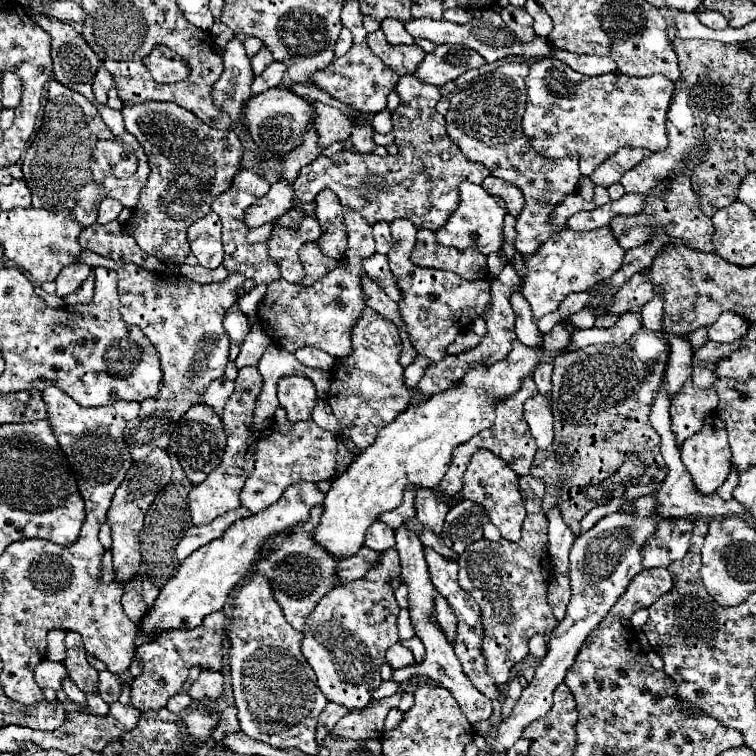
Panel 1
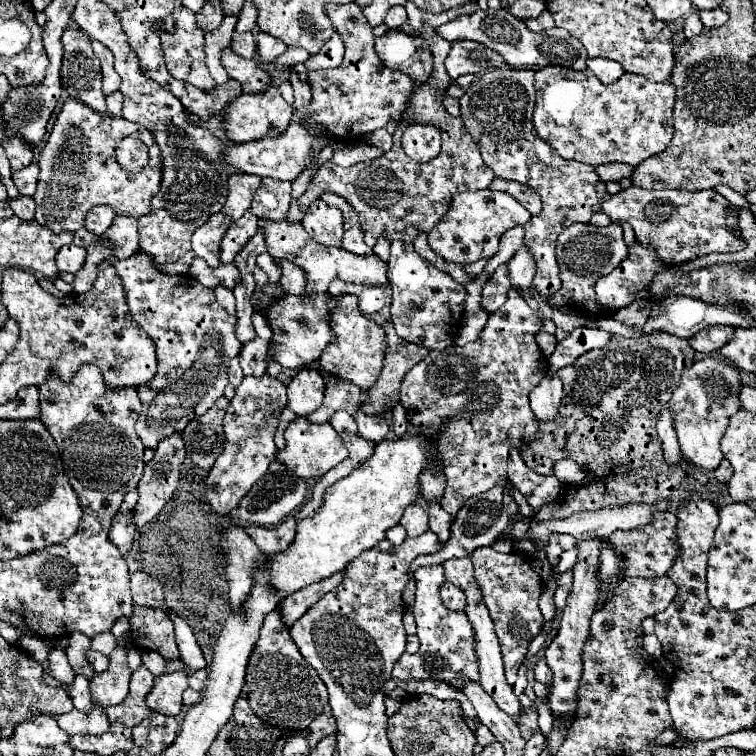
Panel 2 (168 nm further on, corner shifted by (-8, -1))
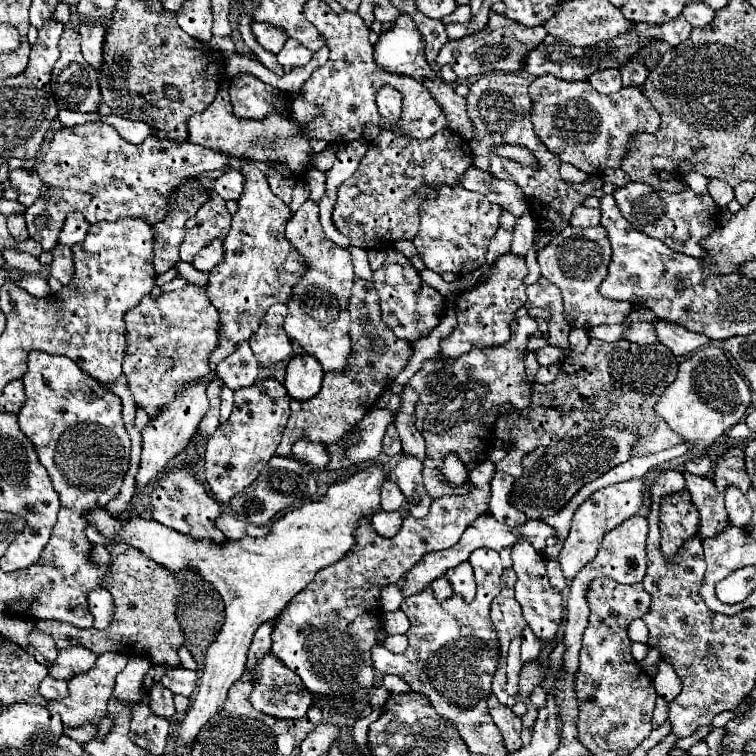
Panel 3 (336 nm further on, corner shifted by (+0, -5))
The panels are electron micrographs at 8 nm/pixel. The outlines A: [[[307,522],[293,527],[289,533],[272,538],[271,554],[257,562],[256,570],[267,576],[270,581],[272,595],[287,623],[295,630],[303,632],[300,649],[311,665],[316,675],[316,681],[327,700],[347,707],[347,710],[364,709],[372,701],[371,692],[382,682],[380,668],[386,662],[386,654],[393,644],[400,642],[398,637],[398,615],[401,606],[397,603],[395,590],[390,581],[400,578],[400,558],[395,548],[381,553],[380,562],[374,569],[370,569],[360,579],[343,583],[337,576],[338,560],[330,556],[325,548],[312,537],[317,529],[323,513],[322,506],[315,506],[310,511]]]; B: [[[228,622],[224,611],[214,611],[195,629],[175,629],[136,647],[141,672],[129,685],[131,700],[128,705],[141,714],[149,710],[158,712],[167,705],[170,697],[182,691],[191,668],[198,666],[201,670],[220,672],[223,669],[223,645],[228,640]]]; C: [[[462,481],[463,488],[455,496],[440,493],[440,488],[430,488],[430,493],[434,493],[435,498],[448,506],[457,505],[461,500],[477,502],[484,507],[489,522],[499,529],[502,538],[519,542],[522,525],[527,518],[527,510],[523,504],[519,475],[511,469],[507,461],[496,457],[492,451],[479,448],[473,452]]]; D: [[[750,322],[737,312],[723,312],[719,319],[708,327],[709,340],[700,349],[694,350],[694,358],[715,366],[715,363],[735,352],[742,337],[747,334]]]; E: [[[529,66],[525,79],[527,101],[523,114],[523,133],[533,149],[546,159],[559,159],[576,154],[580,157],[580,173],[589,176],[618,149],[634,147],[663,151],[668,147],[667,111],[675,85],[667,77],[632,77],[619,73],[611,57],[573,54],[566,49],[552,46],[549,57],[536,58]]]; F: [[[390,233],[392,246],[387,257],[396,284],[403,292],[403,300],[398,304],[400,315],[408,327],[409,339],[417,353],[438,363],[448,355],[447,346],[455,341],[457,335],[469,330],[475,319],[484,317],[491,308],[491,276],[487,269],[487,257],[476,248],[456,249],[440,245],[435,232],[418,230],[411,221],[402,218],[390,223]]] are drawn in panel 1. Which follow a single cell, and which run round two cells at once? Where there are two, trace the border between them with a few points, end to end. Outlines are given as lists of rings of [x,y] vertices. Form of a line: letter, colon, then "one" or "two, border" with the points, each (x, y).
A: two, border (342, 583), (329, 590), (316, 603), (306, 617), (302, 631)
B: one
C: one
D: two, border (740, 340), (737, 338), (730, 343), (710, 341)
E: two, border (549, 56), (587, 75), (598, 75), (611, 71), (617, 72)
F: two, border (418, 230), (409, 255), (415, 264), (451, 270), (466, 280), (489, 279)

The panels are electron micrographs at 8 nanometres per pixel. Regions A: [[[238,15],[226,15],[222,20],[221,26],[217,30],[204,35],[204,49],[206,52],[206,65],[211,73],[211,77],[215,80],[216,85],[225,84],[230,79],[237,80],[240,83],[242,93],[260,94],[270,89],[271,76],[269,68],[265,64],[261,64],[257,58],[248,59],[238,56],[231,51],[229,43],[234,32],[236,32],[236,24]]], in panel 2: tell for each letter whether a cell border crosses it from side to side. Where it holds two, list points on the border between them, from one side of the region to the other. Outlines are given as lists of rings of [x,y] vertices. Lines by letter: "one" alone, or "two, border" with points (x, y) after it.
A: two, border (228, 47), (221, 52), (221, 61), (229, 79)

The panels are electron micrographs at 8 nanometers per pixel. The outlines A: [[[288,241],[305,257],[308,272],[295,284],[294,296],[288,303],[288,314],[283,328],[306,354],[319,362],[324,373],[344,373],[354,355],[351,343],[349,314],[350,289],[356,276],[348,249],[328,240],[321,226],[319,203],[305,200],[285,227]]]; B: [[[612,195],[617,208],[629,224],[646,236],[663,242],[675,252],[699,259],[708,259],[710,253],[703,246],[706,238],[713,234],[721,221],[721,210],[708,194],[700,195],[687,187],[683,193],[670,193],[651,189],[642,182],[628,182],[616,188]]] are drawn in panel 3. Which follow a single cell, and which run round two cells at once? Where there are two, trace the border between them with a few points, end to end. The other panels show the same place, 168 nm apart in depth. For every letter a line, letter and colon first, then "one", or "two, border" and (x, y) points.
A: one
B: one

